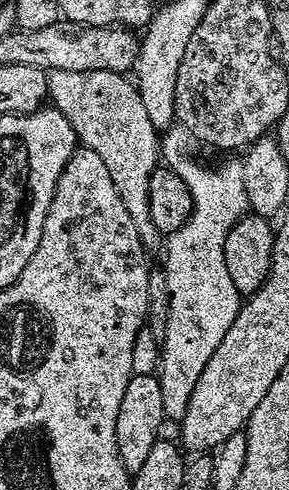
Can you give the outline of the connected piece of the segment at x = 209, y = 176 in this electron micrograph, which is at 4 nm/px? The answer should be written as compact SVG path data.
M172 128L162 138L162 158L167 169L172 170L186 184L192 197L192 211L188 220L182 224L178 232L167 235L164 250L168 255L162 262L162 269L168 275L170 296L170 316L167 321L166 336L160 352L160 369L158 377L162 388L162 408L165 419L179 420L184 417L186 404L190 404L190 394L194 392L194 384L198 384L198 376L202 376L202 368L206 368L206 360L214 356L214 348L222 344L222 336L226 336L230 324L234 324L234 316L238 316L242 305L242 296L238 288L234 288L234 280L230 280L230 272L226 272L226 256L224 245L226 236L238 224L238 220L249 213L246 184L242 184L243 161L224 162L221 166L199 166L196 163L196 146L191 134L183 128Z

